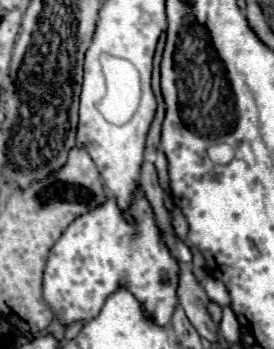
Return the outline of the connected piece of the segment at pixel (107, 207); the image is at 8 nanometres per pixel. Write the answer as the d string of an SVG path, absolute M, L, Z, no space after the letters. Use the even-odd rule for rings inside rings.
M144 194L138 196L132 216L136 224L128 224L118 212L114 198L108 198L102 208L76 218L50 250L44 270L44 300L62 324L70 324L74 320L88 322L98 316L104 300L120 284L130 288L130 292L142 302L146 316L150 316L156 324L166 326L170 322L174 306L178 304L178 262L164 246Z

